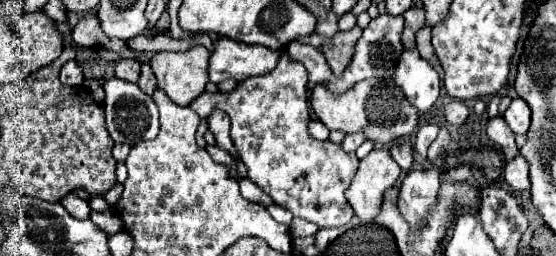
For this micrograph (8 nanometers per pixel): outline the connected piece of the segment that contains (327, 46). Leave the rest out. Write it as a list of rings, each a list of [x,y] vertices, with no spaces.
[[[355,26],[347,32],[337,32],[331,38],[323,38],[319,34],[309,34],[309,36],[299,38],[299,42],[305,42],[305,44],[311,44],[313,48],[317,48],[325,56],[333,74],[337,76],[349,64],[353,52],[355,52],[355,42],[359,40],[359,36],[361,36],[361,28]]]

